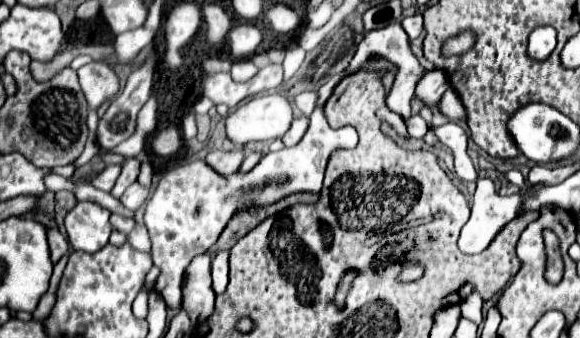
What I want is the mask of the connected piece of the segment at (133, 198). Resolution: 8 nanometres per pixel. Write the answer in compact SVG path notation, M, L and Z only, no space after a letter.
M135 182L135 184L131 184L131 186L125 190L125 194L121 196L121 204L123 204L127 210L135 212L135 210L141 208L143 202L149 198L151 190L153 190L151 186L143 186L143 184Z

